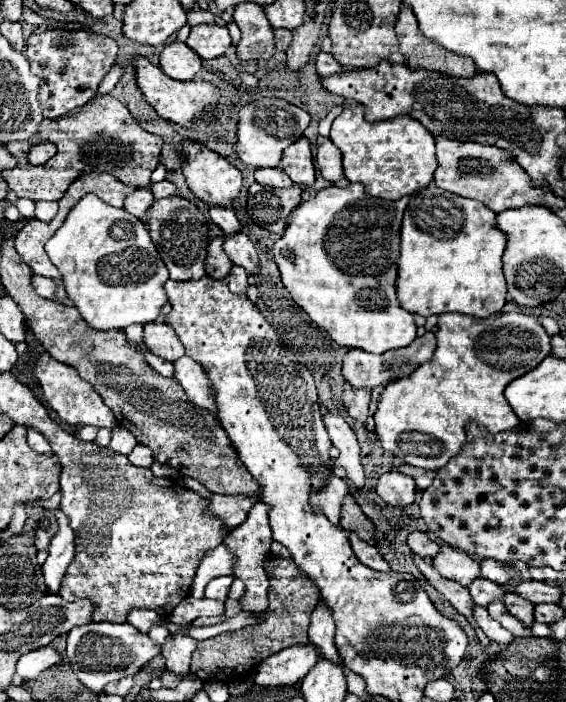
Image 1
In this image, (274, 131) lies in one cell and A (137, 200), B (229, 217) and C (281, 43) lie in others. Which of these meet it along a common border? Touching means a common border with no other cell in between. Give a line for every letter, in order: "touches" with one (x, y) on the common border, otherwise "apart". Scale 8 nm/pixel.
A: apart
B: apart
C: apart

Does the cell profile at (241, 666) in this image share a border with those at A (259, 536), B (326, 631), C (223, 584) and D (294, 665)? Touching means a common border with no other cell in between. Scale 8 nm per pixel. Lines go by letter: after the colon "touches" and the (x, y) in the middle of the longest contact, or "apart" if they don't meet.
A: touches (268, 582)
B: touches (309, 621)
C: apart
D: touches (277, 652)

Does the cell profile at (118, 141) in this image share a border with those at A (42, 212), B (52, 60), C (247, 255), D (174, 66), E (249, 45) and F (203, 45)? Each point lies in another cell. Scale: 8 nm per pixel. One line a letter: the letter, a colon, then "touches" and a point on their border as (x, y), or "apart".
A: touches (46, 200)
B: touches (70, 110)
C: apart
D: apart
E: apart
F: apart

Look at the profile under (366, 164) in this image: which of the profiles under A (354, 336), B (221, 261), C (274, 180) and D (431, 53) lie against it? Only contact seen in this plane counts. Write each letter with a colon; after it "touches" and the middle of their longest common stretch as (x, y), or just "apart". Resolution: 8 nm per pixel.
A: touches (375, 196)
B: apart
C: apart
D: apart

